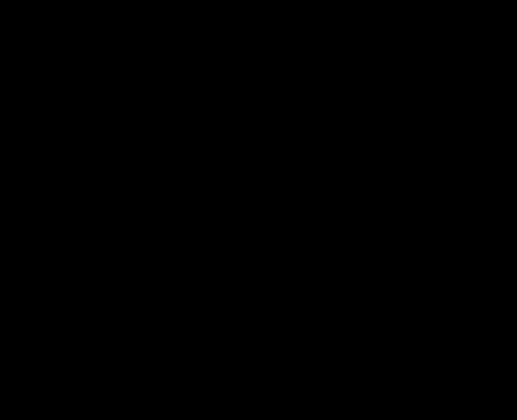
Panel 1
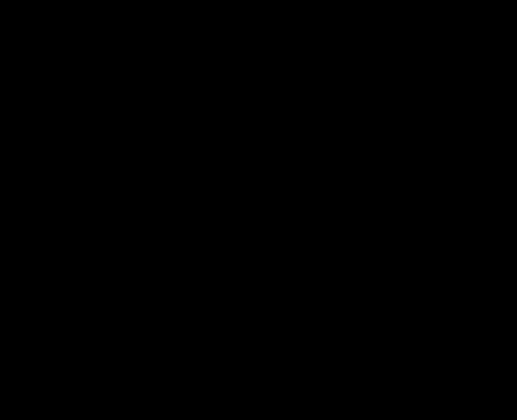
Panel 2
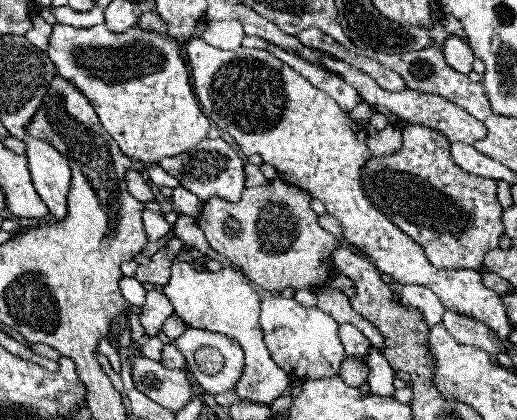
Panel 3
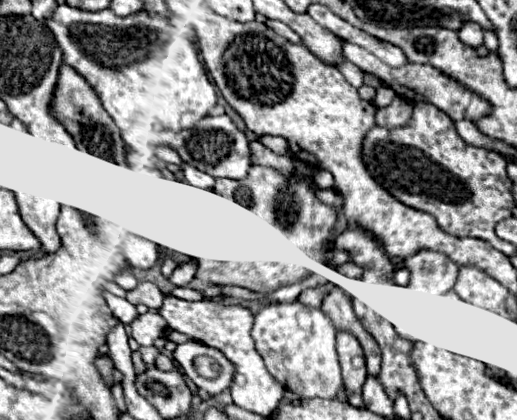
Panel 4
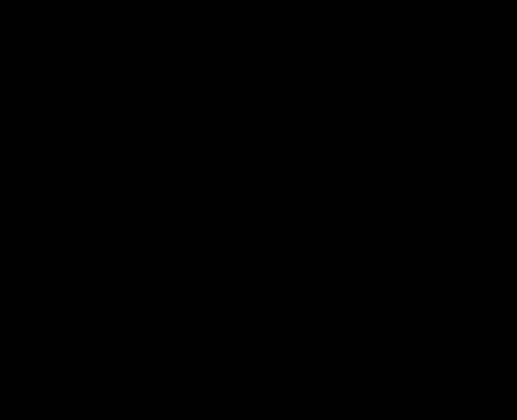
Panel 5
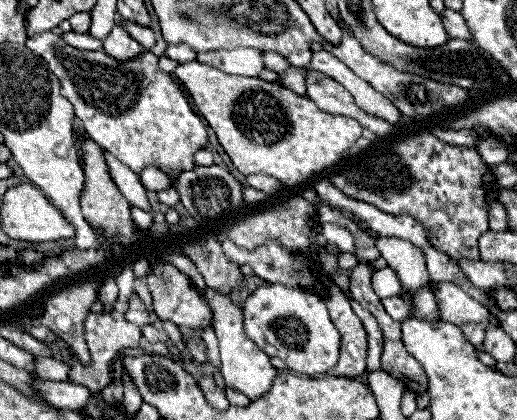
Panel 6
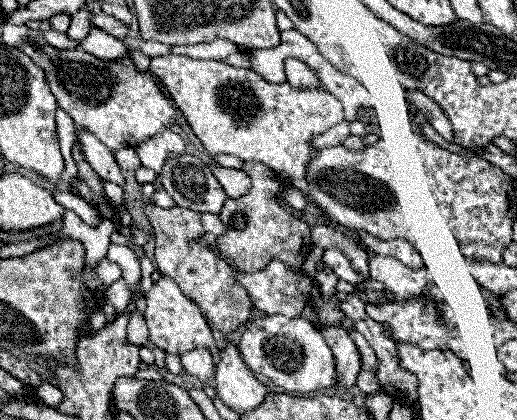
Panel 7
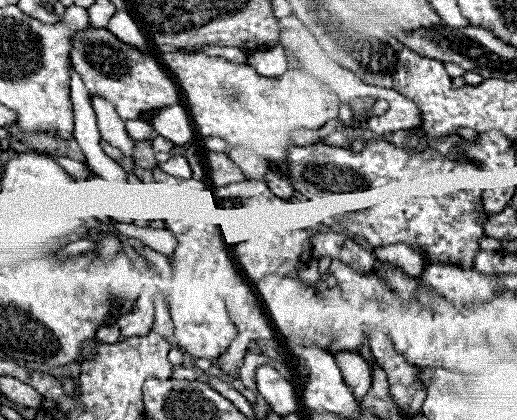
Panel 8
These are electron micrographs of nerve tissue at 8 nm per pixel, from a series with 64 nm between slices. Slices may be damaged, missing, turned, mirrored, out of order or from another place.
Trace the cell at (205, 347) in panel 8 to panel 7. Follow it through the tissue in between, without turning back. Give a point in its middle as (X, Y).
(174, 323)

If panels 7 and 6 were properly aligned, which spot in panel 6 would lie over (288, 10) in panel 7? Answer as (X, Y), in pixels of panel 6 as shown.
(317, 31)

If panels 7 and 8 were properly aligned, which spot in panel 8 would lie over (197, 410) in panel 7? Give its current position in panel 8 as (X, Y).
(229, 410)

